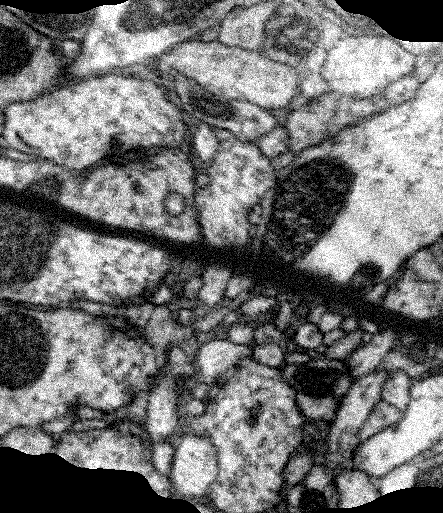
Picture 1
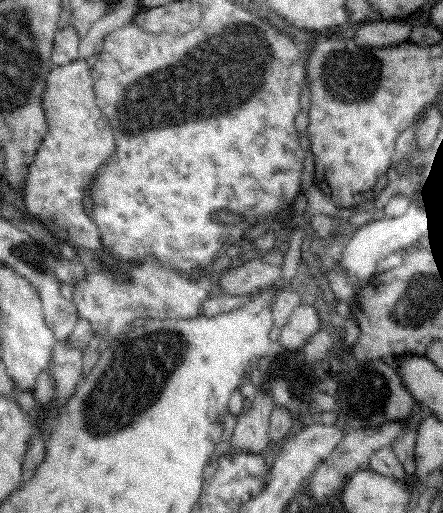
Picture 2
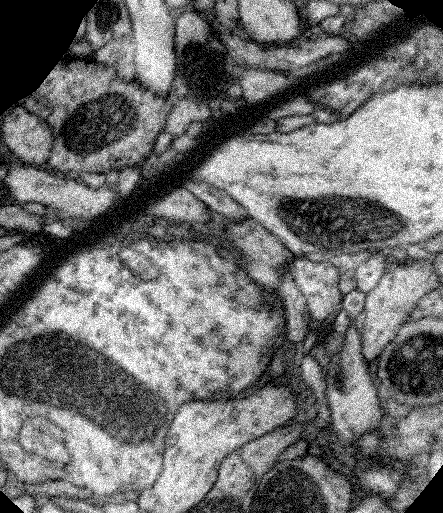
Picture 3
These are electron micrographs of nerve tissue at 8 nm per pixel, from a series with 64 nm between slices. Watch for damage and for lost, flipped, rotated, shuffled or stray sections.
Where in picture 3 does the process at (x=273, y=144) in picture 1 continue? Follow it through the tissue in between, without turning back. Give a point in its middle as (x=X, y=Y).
(x=347, y=283)

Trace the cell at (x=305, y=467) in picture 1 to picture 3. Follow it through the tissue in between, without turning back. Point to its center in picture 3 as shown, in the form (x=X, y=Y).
(x=120, y=52)

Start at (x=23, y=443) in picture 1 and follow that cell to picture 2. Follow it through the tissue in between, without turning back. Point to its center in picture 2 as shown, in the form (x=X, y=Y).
(x=431, y=125)

